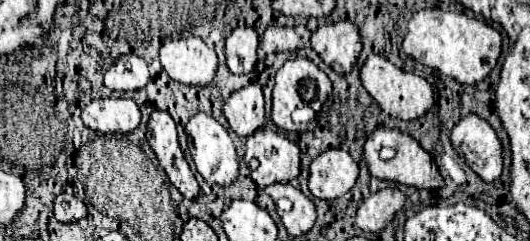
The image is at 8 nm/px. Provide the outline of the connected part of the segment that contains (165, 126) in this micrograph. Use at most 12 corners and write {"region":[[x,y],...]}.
{"region":[[153,112],[147,132],[171,184],[189,200],[199,184],[167,112]]}

